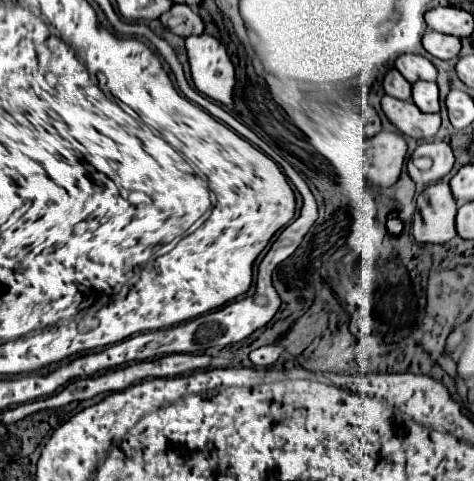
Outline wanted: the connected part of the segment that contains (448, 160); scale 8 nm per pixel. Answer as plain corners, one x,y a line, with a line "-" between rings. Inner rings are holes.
430,141
430,143
422,143
416,147
416,151
412,153
412,157
408,161
408,173
416,185
430,185
430,183
440,181
444,175
448,175
452,165
454,165
454,153
452,153
450,145
444,141
-
424,155
434,159
432,169
428,169
428,171
420,171
412,165
412,159
424,157

